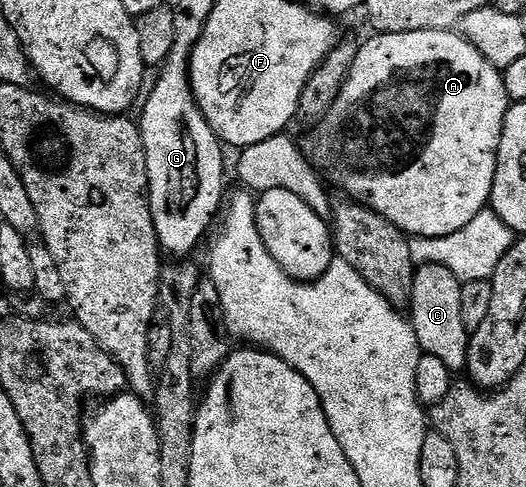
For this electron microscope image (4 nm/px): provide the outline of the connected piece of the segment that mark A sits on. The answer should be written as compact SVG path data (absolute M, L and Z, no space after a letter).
M439 29L438 31L410 31L409 33L382 33L369 36L368 42L360 45L354 65L350 67L344 85L334 103L326 110L328 118L324 121L324 129L316 129L305 141L302 141L303 154L313 169L329 186L337 185L345 198L372 209L385 217L394 227L398 227L405 235L412 237L441 237L450 235L474 215L478 215L489 204L496 170L496 153L500 150L500 136L504 130L504 120L510 108L510 102L504 86L504 75L495 69L484 56L474 48L459 32Z

